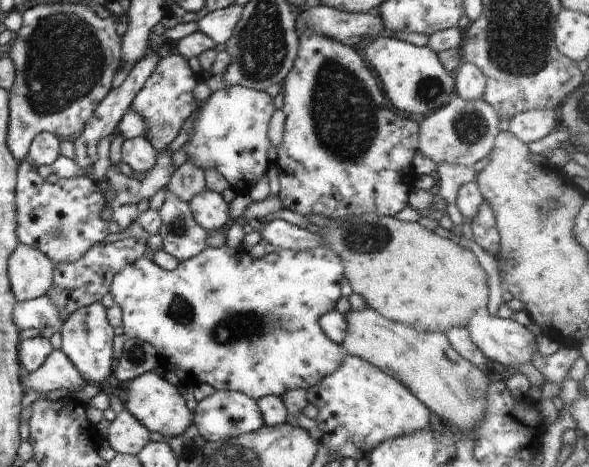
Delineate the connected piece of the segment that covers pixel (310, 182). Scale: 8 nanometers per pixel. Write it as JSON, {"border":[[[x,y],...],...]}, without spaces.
{"border":[[[313,30],[298,32],[299,50],[293,63],[292,69],[285,77],[284,105],[285,130],[284,139],[279,149],[277,149],[276,164],[281,172],[278,179],[280,181],[280,191],[277,195],[282,200],[284,208],[290,209],[302,215],[325,215],[330,218],[342,218],[344,216],[359,216],[360,214],[375,213],[379,216],[395,216],[409,205],[410,192],[415,188],[414,183],[419,175],[414,172],[412,158],[418,151],[419,121],[417,118],[402,115],[395,111],[390,105],[385,93],[378,87],[378,81],[368,70],[362,57],[356,49],[339,41],[324,37]]]}

